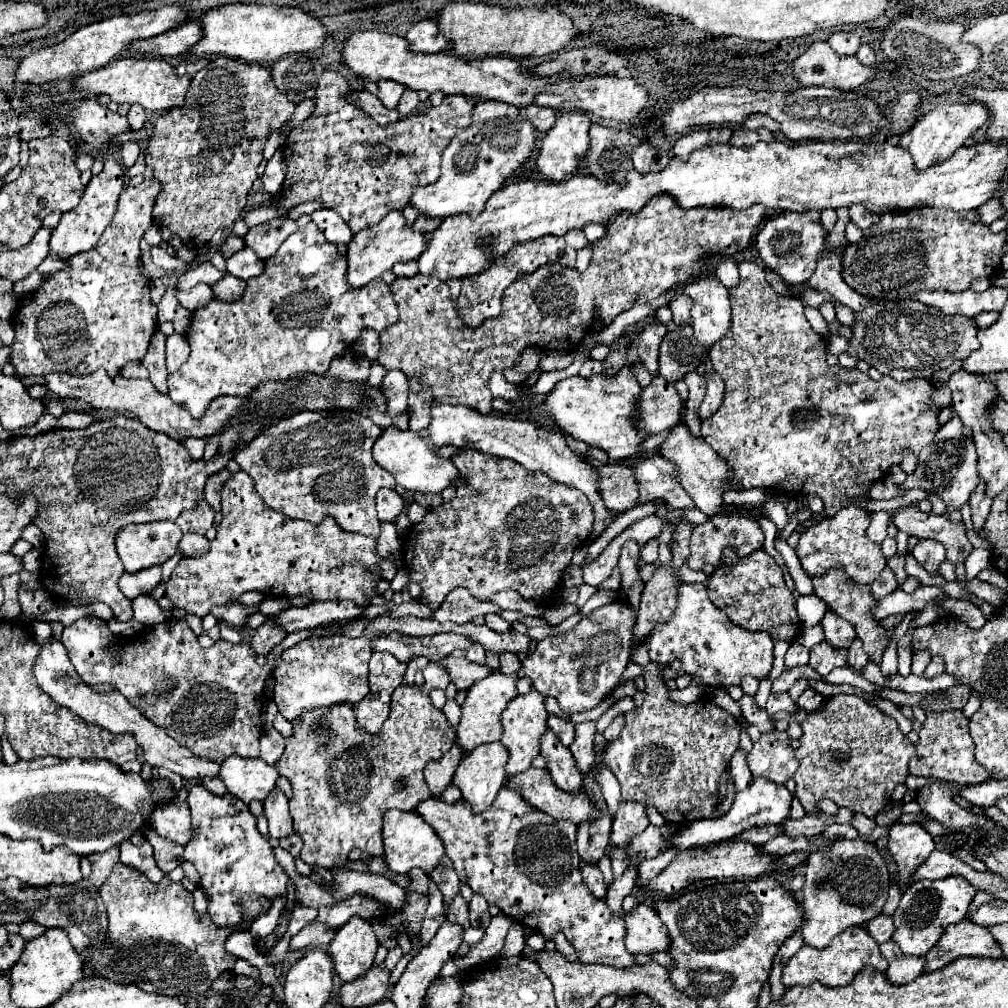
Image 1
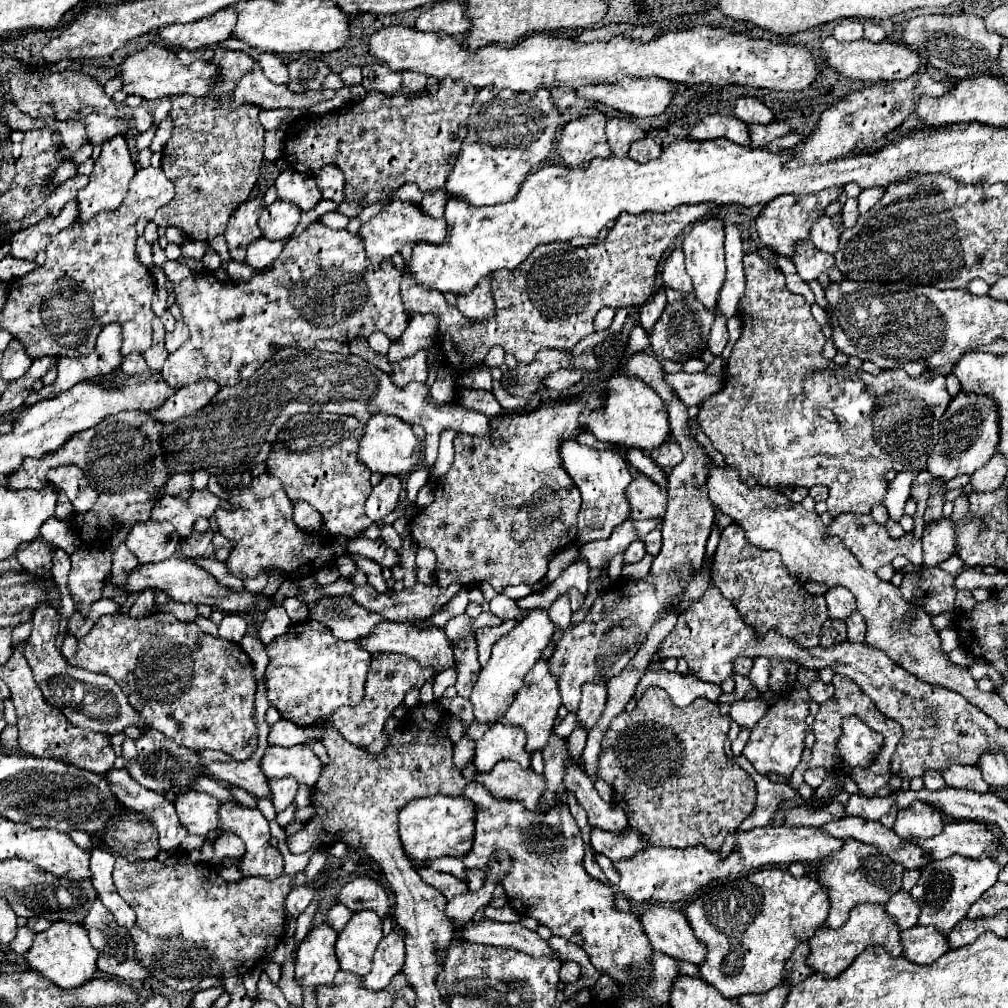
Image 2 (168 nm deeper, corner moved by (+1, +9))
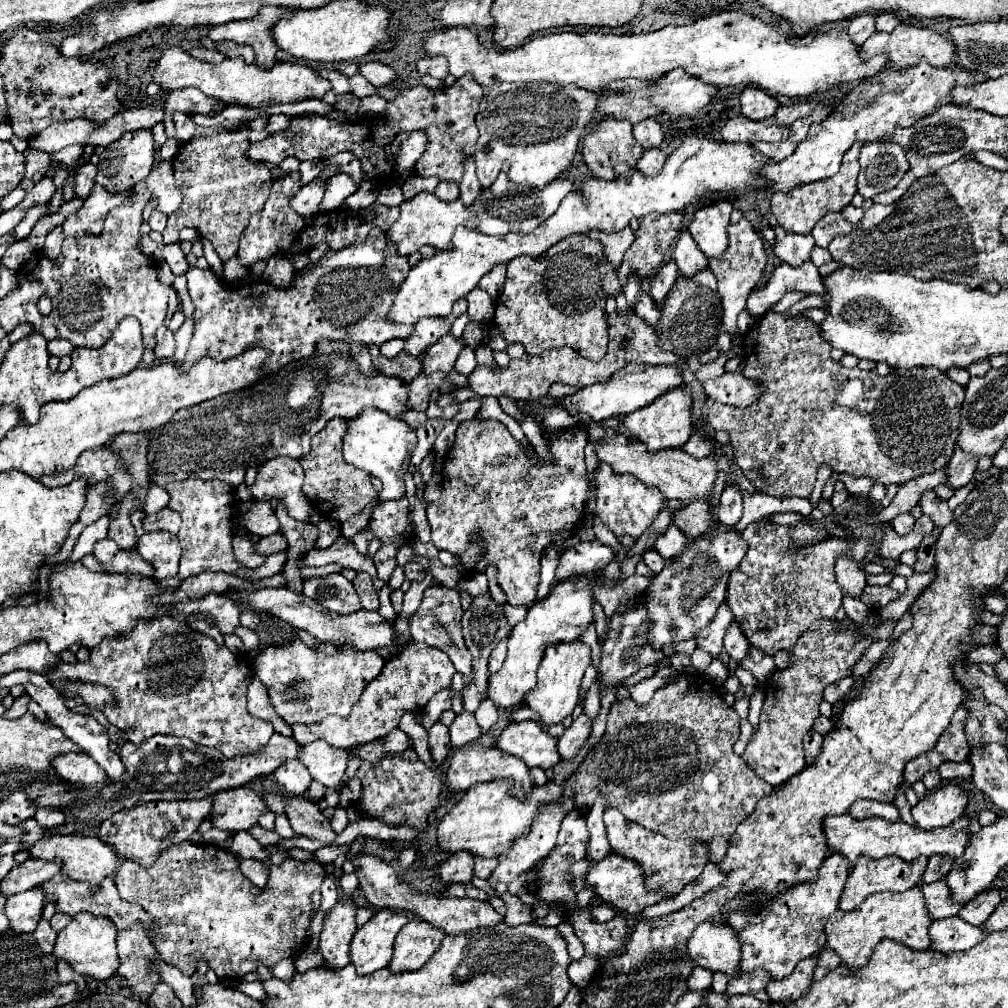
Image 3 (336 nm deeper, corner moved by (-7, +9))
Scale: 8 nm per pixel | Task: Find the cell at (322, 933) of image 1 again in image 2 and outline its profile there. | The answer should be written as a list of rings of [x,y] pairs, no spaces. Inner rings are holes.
[[[336,904],[330,912],[328,912],[328,918],[326,918],[326,922],[330,922],[332,926],[334,926],[334,930],[342,930],[346,924],[348,924],[348,920],[352,918],[352,910],[348,910],[344,904]]]

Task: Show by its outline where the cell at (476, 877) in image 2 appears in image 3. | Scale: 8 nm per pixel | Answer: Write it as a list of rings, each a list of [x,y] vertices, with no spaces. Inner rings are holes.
[[[474,858],[474,862],[476,862],[474,874],[476,874],[478,878],[482,878],[482,880],[488,880],[488,876],[490,876],[492,870],[494,870],[494,864],[498,864],[496,858],[486,858],[486,860],[482,860],[482,858]]]

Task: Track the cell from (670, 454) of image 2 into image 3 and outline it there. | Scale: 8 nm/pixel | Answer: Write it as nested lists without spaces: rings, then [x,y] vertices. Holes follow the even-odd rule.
[[[692,434],[692,436],[690,436],[690,440],[688,440],[686,444],[682,444],[682,446],[680,446],[680,450],[682,450],[682,452],[688,452],[688,454],[690,454],[690,456],[694,456],[694,458],[702,458],[702,456],[710,454],[712,450],[714,450],[714,452],[720,452],[720,444],[716,444],[716,442],[714,442],[714,444],[712,444],[712,448],[710,448],[702,438],[698,438],[696,434]]]

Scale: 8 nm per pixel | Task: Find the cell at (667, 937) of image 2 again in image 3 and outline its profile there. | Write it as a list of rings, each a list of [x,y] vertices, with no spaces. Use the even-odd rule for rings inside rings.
[[[702,922],[694,930],[692,938],[686,942],[686,950],[696,966],[708,968],[712,972],[720,970],[728,976],[738,974],[740,944],[728,926],[718,926],[714,922]]]

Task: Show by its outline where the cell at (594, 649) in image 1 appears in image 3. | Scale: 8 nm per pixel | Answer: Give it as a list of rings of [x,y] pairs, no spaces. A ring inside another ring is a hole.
[[[724,532],[714,538],[696,540],[676,562],[664,566],[642,596],[648,616],[652,618],[646,634],[654,650],[662,650],[668,642],[692,638],[694,632],[700,632],[714,618],[718,606],[726,600],[728,576],[740,564],[744,554],[746,542],[740,540],[740,534]]]

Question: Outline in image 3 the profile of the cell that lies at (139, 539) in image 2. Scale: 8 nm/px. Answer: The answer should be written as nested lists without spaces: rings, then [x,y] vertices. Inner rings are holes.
[[[144,532],[136,546],[136,552],[154,566],[156,580],[170,578],[178,574],[178,560],[182,548],[178,538],[170,532]]]

